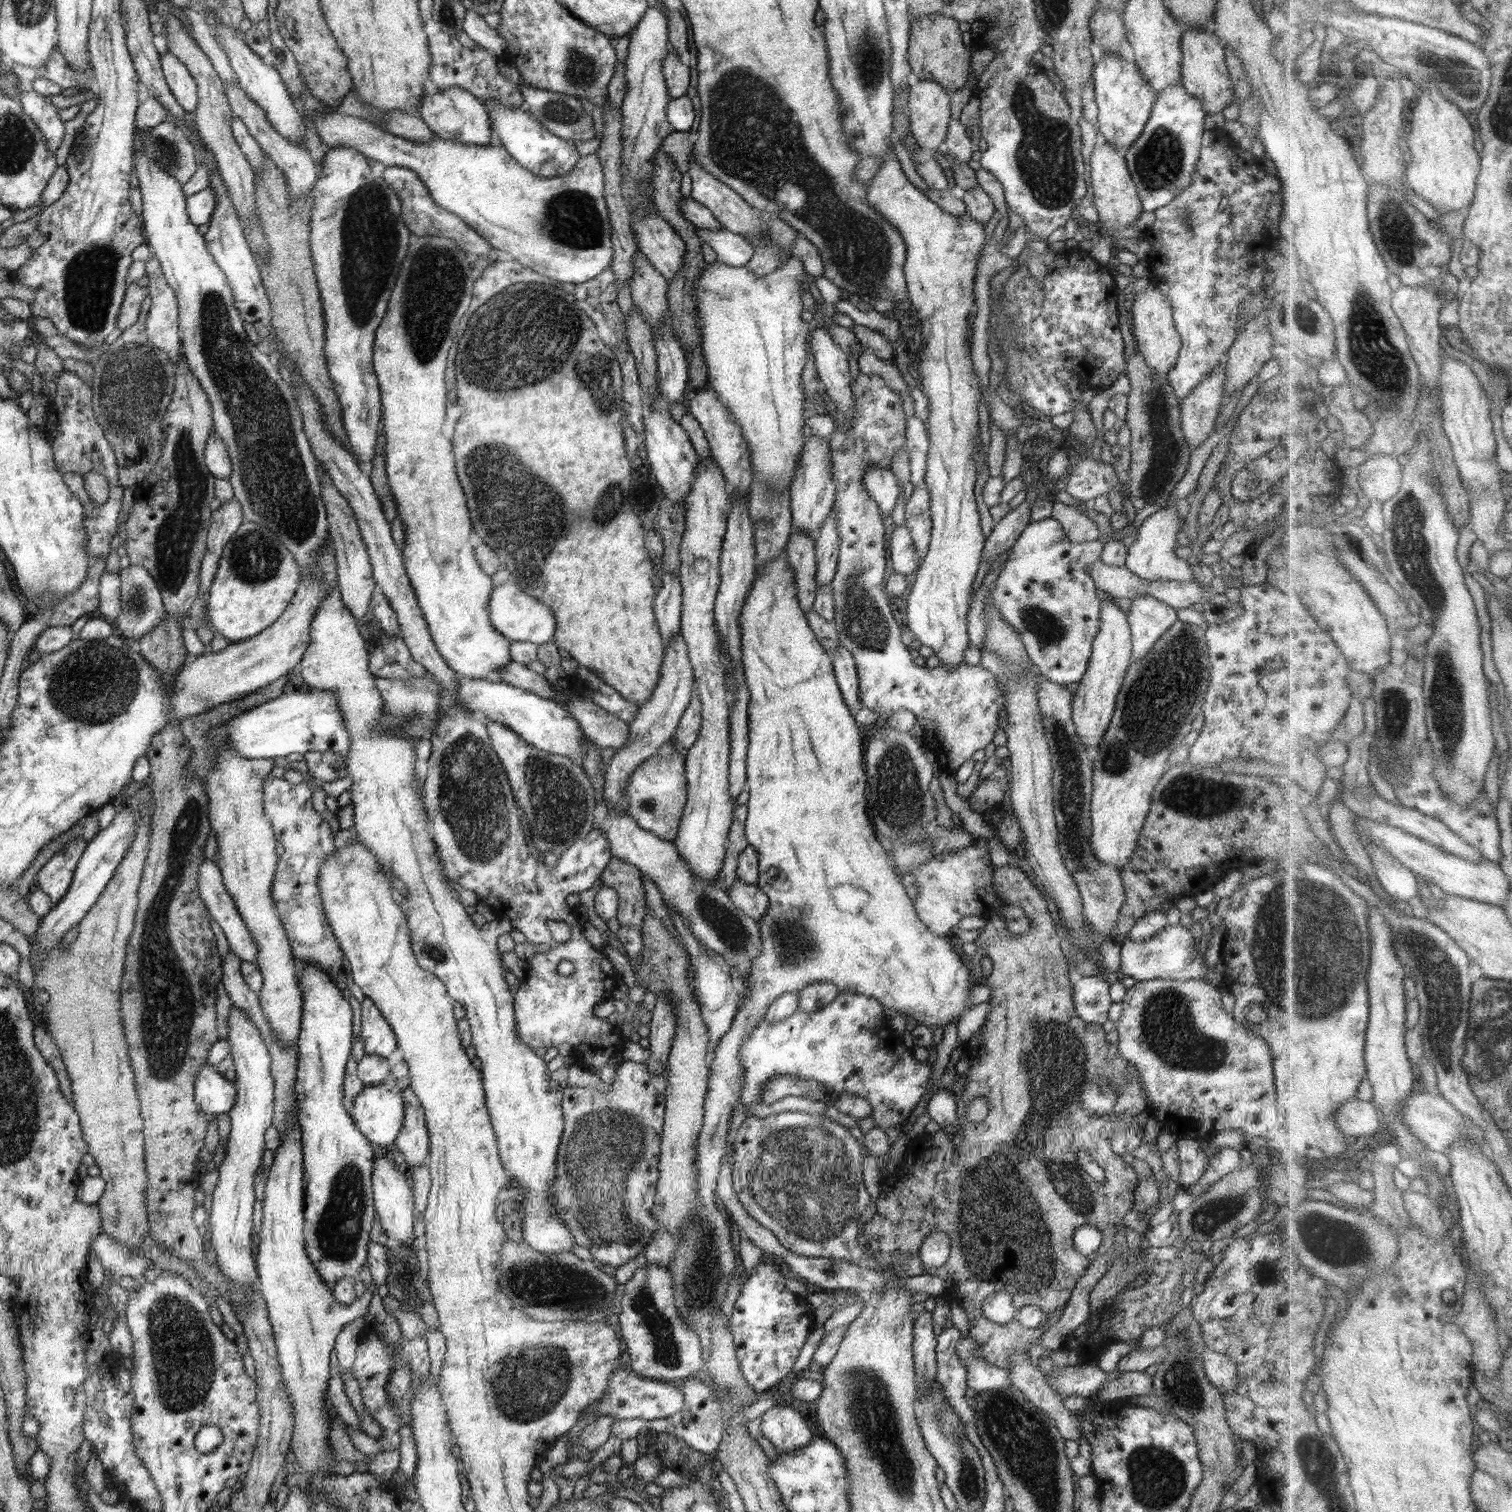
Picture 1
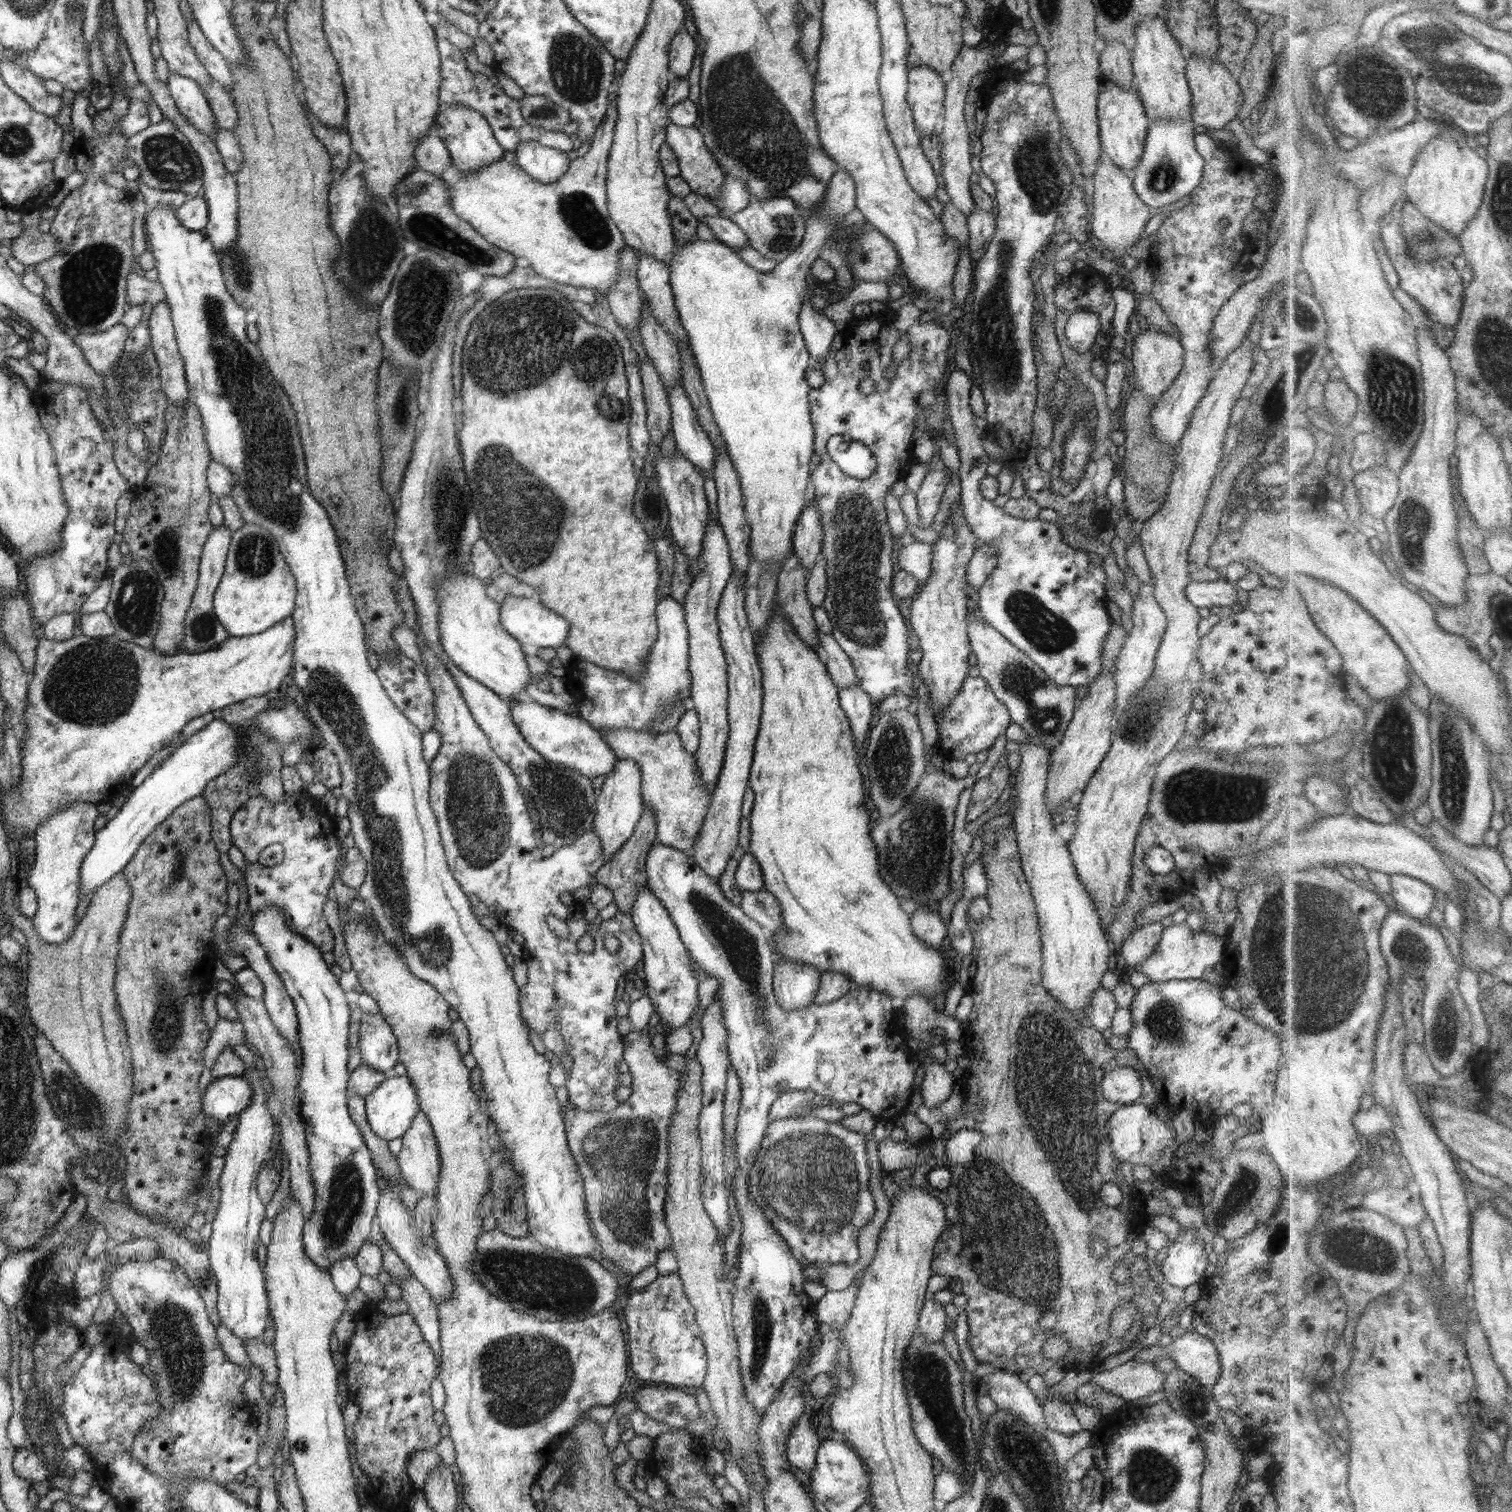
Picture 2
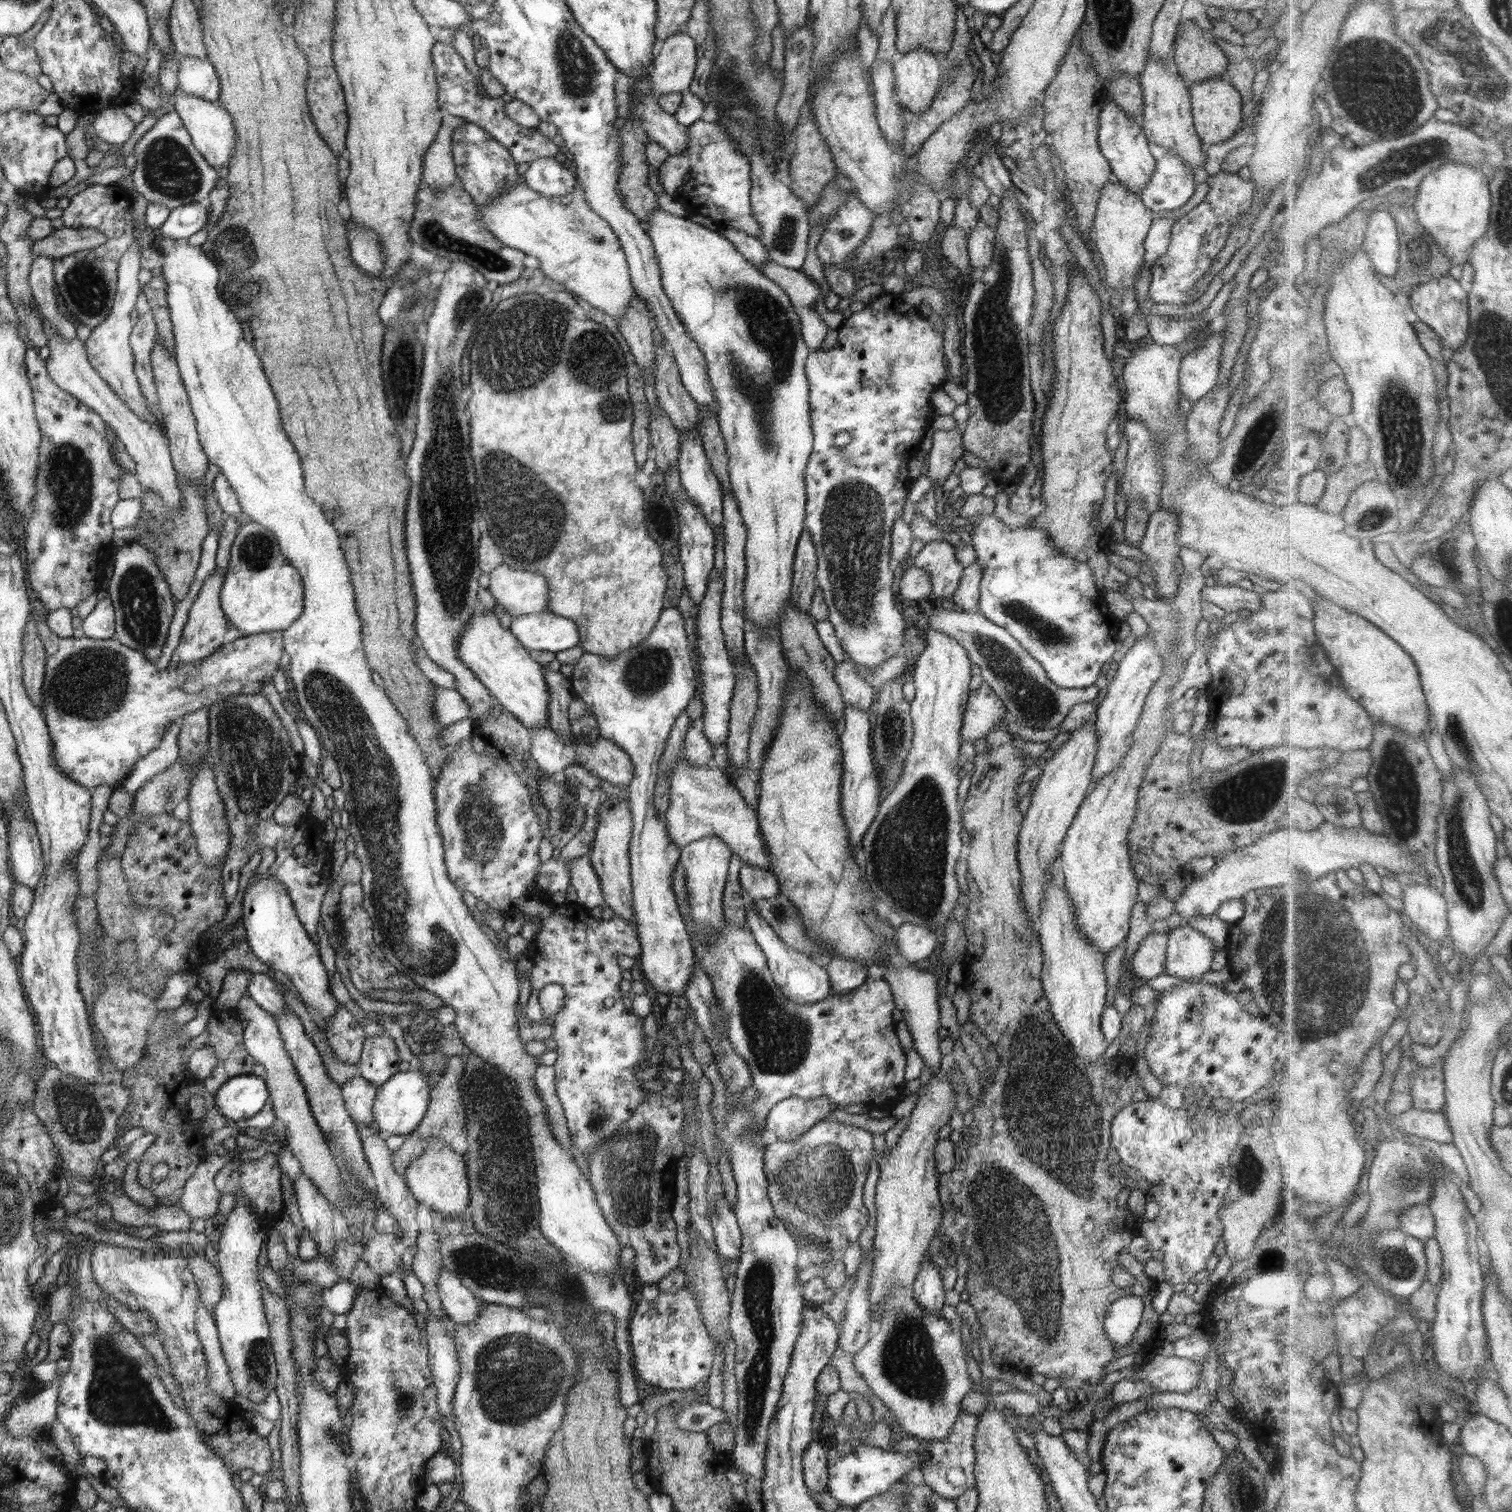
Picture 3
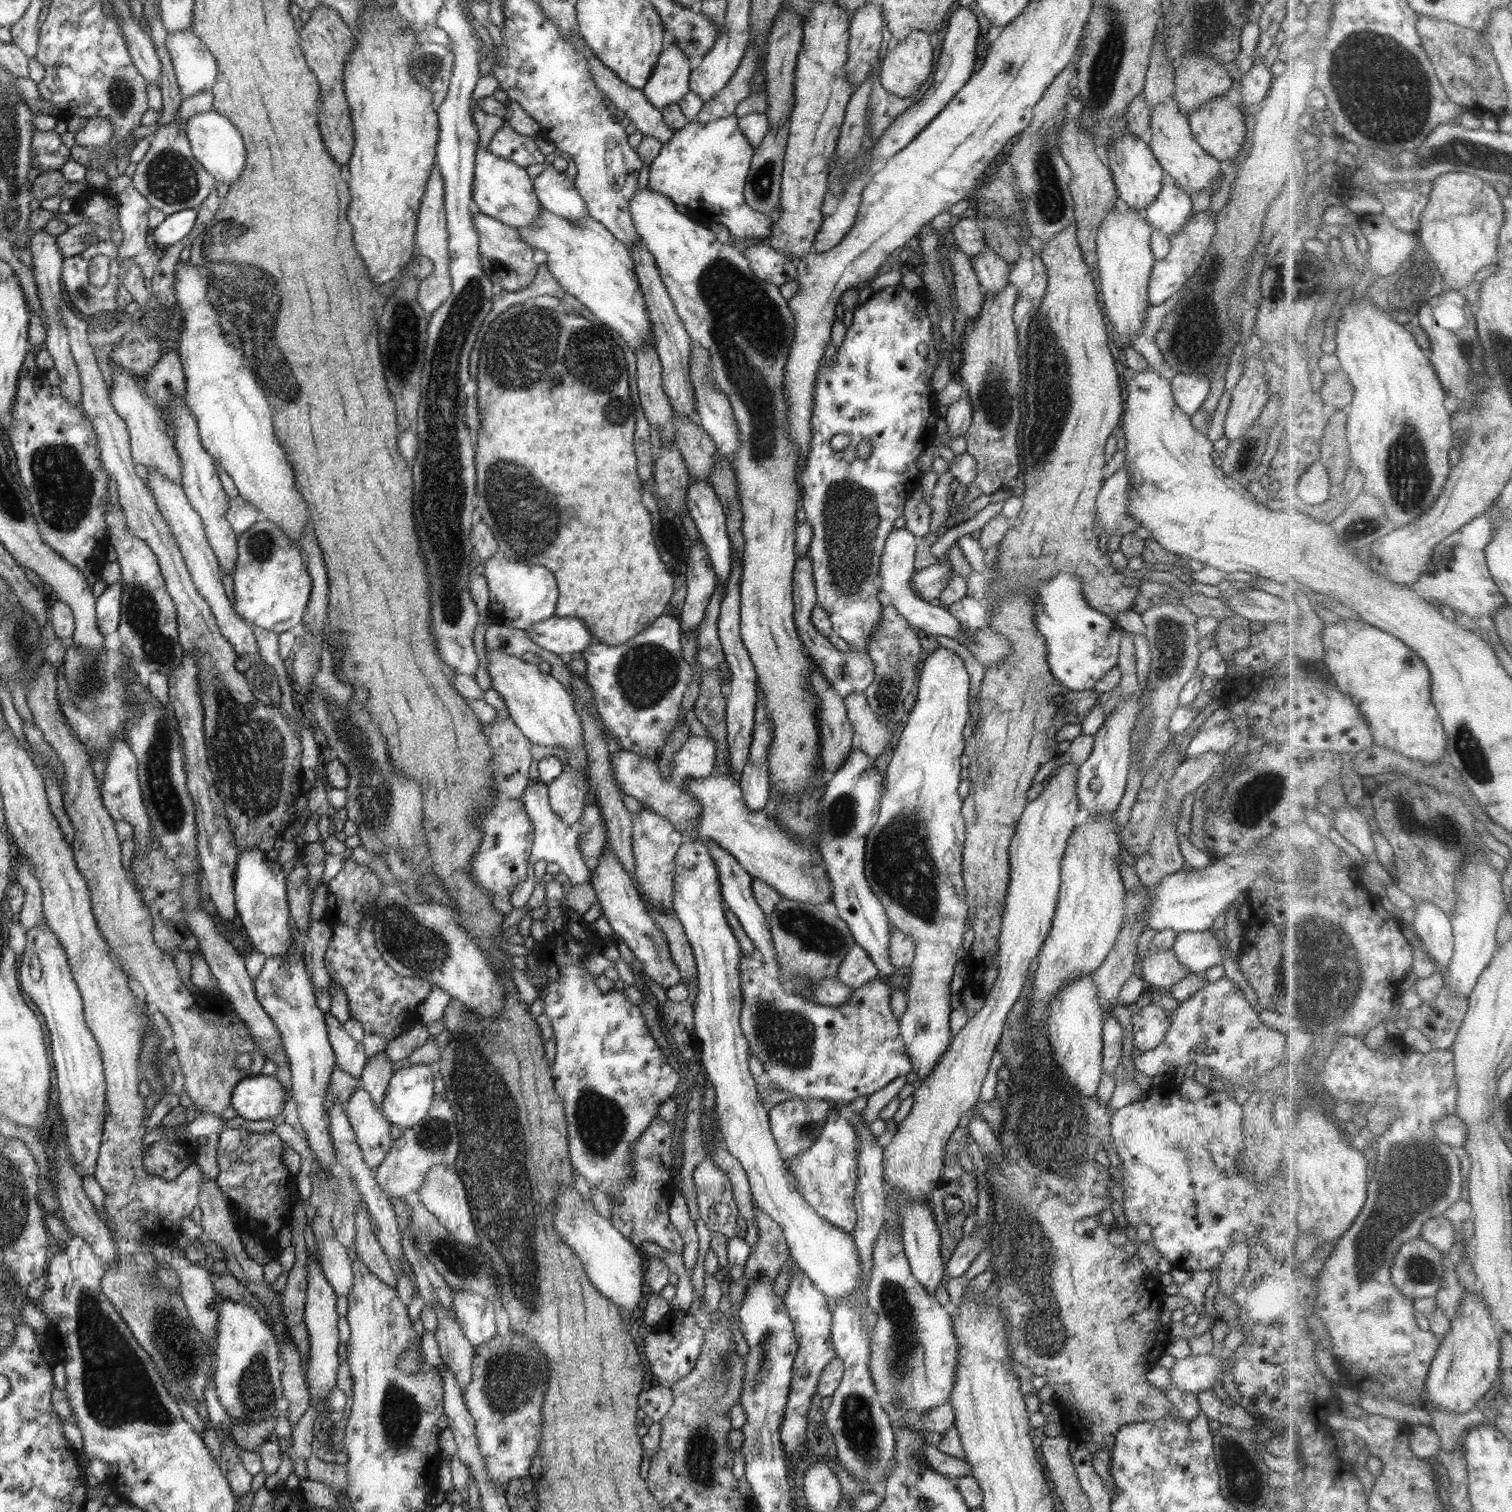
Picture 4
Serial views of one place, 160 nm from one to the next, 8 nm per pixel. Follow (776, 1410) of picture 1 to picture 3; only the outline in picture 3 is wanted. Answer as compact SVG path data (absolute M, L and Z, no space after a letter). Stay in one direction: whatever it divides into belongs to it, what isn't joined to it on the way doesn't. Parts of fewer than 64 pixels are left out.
M810 1441L802 1456L803 1479L810 1494L816 1498L818 1494L828 1492L827 1449L818 1441Z

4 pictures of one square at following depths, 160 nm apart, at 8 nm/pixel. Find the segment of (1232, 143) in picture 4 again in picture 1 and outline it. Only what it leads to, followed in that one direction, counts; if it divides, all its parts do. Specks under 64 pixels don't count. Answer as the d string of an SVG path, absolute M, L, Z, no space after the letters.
M1184 27L1180 47L1183 57L1180 72L1184 89L1202 104L1206 115L1222 112L1224 107L1236 100L1234 85L1225 62L1224 47L1218 40L1214 40L1212 33L1188 27Z

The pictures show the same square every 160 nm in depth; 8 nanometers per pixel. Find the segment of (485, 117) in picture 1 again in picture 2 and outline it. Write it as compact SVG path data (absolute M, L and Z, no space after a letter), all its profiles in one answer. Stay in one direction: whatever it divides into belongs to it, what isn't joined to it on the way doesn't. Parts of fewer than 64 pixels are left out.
M443 106L441 114L436 118L435 134L437 134L447 146L450 157L458 172L472 173L488 164L494 164L498 160L504 160L506 150L498 144L494 138L489 122L473 108L466 106Z

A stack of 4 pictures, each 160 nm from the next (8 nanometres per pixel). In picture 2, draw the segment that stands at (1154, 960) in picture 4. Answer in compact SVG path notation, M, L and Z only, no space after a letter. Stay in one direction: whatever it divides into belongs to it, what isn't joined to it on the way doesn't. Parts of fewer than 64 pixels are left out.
M1160 921L1149 922L1143 927L1134 929L1121 945L1122 958L1126 960L1128 968L1143 963L1153 954L1158 941L1161 939L1164 927Z

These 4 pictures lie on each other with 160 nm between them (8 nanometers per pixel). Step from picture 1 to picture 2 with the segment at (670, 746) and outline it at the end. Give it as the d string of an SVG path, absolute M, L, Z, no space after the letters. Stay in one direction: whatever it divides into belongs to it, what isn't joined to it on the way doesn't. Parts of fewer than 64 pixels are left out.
M632 729L600 731L610 750L619 759L638 763L641 770L641 797L645 806L653 810L657 841L690 855L703 825L712 793L702 781L699 768L695 764L695 756L682 746L678 732L671 730L654 735L648 731Z

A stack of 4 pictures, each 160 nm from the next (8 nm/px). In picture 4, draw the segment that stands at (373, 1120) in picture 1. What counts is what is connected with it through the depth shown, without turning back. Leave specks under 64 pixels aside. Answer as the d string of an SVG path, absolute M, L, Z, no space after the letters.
M411 1065L409 1068L399 1067L393 1072L392 1080L387 1088L384 1102L381 1104L381 1113L385 1114L386 1120L391 1125L399 1127L401 1130L417 1127L427 1115L429 1108L435 1099L434 1093L434 1073L435 1066Z

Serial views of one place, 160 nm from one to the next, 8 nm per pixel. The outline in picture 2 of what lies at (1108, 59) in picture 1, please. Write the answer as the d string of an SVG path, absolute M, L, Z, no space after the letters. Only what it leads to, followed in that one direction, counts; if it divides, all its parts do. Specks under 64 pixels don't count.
M1102 76L1098 92L1097 119L1101 150L1105 157L1116 167L1129 173L1140 164L1144 140L1151 120L1146 116L1144 104L1140 101L1137 91L1124 90Z

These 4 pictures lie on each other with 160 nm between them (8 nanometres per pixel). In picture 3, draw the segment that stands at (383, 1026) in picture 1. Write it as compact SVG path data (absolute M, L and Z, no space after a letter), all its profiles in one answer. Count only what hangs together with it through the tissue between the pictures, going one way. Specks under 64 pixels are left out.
M376 1035L375 1038L365 1038L357 1066L361 1075L378 1088L397 1074L400 1062L398 1048L392 1038Z

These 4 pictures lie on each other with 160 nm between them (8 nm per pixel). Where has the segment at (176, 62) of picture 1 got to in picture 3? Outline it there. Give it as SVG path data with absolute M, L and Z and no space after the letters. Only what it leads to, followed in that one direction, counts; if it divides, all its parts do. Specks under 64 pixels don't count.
M177 89L173 96L174 108L181 118L183 130L191 137L198 153L217 170L228 166L236 152L237 140L237 131L230 113L217 103L202 100L201 97L186 94L182 90Z

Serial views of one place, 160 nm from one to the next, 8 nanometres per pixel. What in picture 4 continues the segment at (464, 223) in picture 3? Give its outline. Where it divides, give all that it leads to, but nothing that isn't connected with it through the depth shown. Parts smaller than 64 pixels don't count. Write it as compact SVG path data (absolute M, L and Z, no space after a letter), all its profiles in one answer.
M483 212L474 213L472 222L479 234L479 261L484 274L493 284L500 284L507 291L525 289L532 282L538 264L532 259L535 249L523 241L520 229L512 228Z

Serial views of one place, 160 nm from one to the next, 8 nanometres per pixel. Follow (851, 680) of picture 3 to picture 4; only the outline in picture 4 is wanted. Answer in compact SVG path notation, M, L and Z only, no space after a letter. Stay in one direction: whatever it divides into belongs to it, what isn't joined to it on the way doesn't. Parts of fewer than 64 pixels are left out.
M854 691L843 698L847 717L853 726L853 746L877 760L890 744L894 731L877 719L864 691Z

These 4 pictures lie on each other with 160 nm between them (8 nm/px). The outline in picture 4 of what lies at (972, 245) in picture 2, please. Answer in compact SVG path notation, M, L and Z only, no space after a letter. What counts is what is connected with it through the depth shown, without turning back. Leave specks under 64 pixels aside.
M988 245L971 260L971 263L978 282L988 293L1000 292L1009 281L1012 266Z

